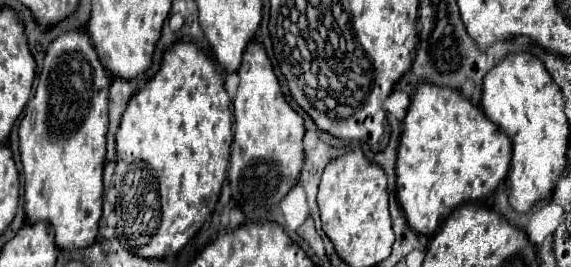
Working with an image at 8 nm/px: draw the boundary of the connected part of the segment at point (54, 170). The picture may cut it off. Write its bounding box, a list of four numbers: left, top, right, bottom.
[18,31,112,251]

